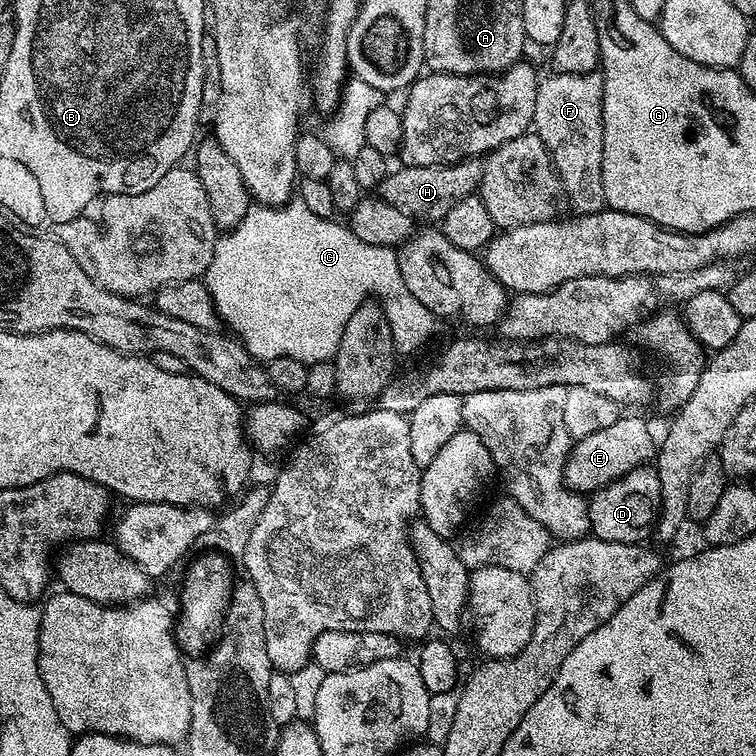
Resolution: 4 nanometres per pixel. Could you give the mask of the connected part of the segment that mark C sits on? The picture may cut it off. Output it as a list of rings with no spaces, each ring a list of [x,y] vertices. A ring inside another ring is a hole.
[[[293,198],[283,206],[256,204],[249,207],[246,218],[217,239],[212,261],[202,279],[212,296],[217,317],[233,328],[231,331],[255,360],[267,362],[289,356],[307,365],[332,360],[340,345],[342,330],[346,330],[346,322],[350,322],[354,310],[373,294],[383,303],[392,331],[392,345],[401,357],[418,351],[431,336],[432,312],[426,310],[426,306],[410,294],[406,282],[402,282],[396,252],[391,248],[370,246],[370,242],[362,242],[362,238],[353,234],[351,228],[336,222],[310,214],[306,202]]]

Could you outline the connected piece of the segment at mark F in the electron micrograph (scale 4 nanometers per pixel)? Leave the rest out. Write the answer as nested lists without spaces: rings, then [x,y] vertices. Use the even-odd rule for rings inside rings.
[[[553,71],[539,81],[534,98],[534,118],[532,128],[534,135],[542,138],[546,150],[550,154],[552,164],[560,179],[563,195],[568,196],[568,204],[573,213],[589,216],[595,212],[603,212],[606,208],[604,187],[602,186],[602,90],[604,78],[599,71],[583,72],[582,74],[566,74]]]

